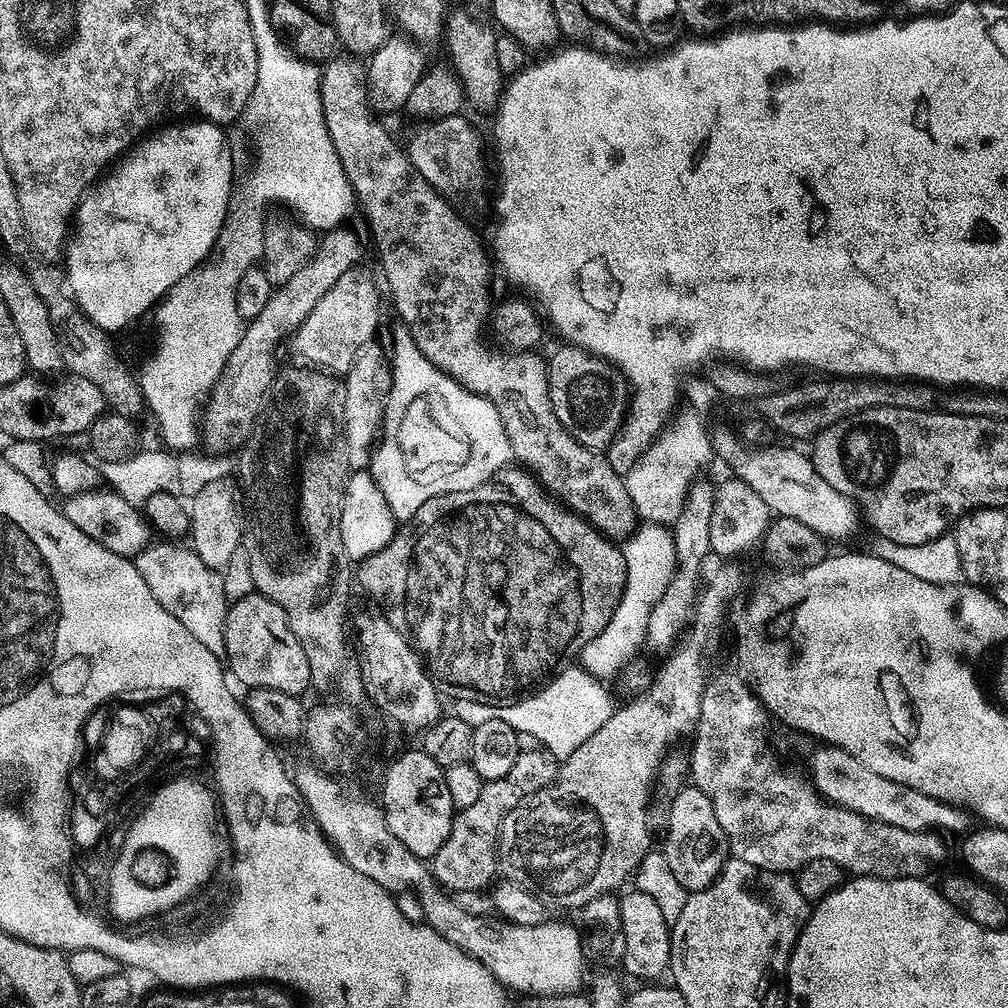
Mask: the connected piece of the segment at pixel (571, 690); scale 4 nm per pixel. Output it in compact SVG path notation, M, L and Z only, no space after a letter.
M569 666L534 693L515 701L486 704L474 702L467 696L457 697L452 714L472 727L484 721L506 722L515 732L534 735L552 756L563 760L572 750L587 745L593 732L612 717L614 703L605 688L583 668Z

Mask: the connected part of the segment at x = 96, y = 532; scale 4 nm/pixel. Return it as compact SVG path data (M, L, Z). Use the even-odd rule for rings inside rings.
M97 490L86 494L74 494L63 501L62 511L73 526L78 526L86 538L94 538L98 546L106 546L119 556L136 558L149 547L154 536L143 511L136 504L126 502L118 493L111 490ZM150 539L150 540L148 540Z

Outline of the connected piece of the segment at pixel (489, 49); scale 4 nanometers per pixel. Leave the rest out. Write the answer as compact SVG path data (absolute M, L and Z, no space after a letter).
M455 12L447 17L444 35L446 41L448 40L448 56L452 59L450 67L464 88L465 101L469 105L473 104L480 112L495 113L506 87L506 77L502 74L502 70L498 70L497 33L492 32L491 23L483 24L466 12Z

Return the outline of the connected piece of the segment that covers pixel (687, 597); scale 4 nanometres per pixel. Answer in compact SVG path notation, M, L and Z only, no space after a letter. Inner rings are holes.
M695 479L688 487L684 497L683 509L672 524L677 570L673 573L671 584L667 587L666 594L663 595L662 600L655 604L654 610L651 611L648 619L647 641L650 644L669 643L668 645L671 645L675 641L674 636L681 633L682 624L687 623L698 596L696 586L700 576L700 568L712 549L710 546L710 515L713 513L713 498L715 496L715 483L700 479Z

